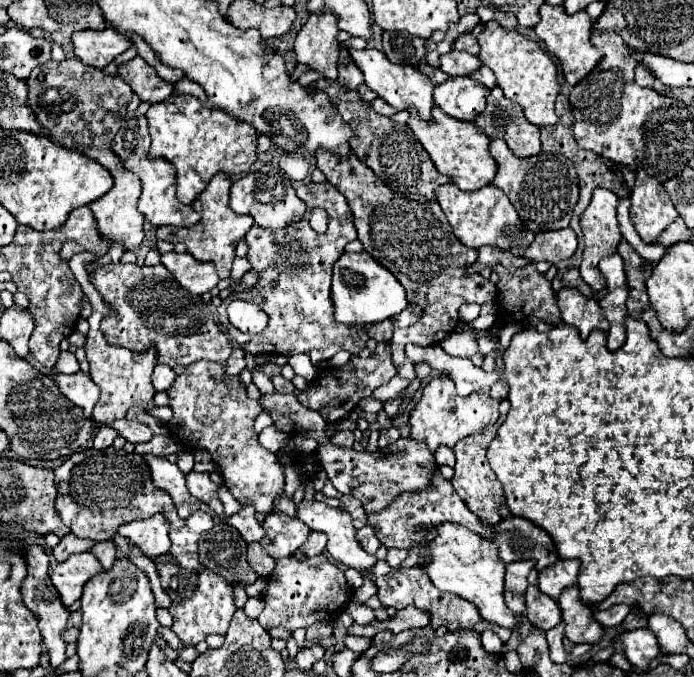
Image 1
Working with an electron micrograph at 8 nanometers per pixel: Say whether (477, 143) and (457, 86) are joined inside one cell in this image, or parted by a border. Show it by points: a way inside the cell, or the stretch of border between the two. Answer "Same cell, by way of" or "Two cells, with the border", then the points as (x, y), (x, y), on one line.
Two cells, with the border (434, 104), (437, 105), (438, 108), (441, 108), (447, 115), (450, 115), (450, 118), (459, 119), (459, 121), (462, 122), (474, 122)

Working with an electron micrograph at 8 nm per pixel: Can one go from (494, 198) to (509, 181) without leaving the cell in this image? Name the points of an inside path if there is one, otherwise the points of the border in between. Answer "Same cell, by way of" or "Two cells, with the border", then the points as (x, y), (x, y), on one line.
Two cells, with the border (492, 184), (505, 193), (521, 221), (536, 234)

